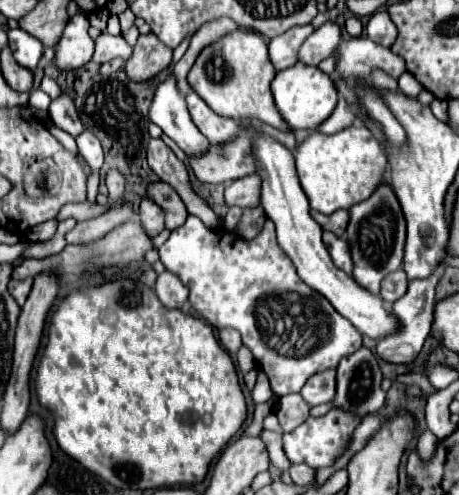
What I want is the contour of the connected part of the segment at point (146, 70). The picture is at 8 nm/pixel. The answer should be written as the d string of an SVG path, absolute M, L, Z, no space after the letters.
M153 34L139 36L133 56L125 64L125 72L135 82L147 80L171 64L171 48L161 44Z

